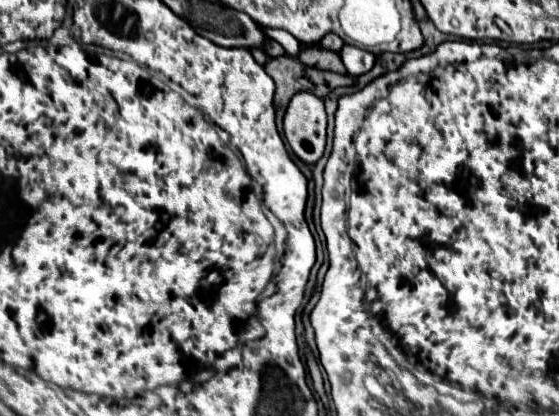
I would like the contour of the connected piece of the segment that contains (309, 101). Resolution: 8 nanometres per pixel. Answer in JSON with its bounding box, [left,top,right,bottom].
[284,92,326,166]

